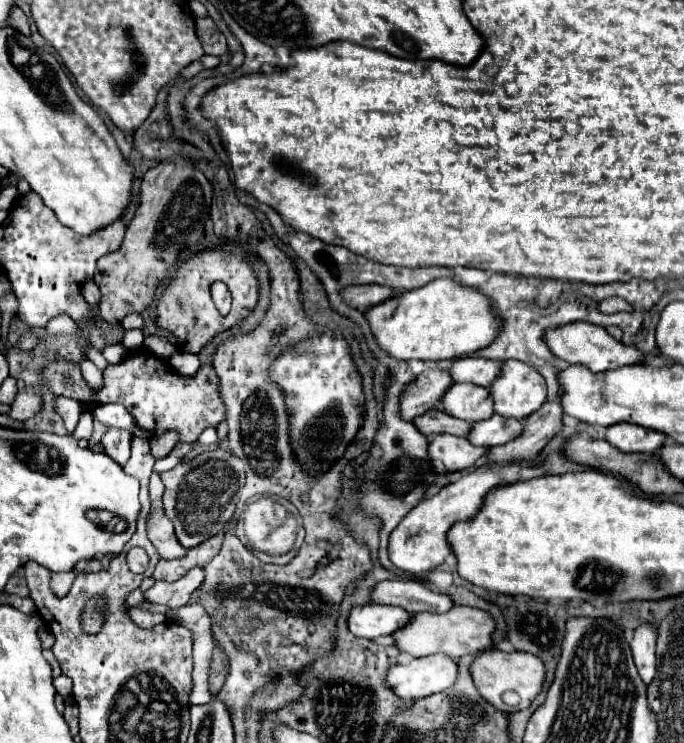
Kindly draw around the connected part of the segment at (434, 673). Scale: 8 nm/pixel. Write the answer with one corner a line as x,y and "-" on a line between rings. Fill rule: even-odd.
416,657
410,659
410,663
390,665
386,673
386,685
390,685
390,689
402,701
412,701
452,687
456,671
456,661
450,657

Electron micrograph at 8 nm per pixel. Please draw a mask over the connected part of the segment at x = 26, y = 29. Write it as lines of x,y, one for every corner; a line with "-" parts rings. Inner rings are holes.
14,7
14,9
10,9
10,27
14,27
16,31
20,31
20,33
24,33
24,35
30,35
30,25
28,25
28,19
26,19
26,15
22,13
22,9
20,7

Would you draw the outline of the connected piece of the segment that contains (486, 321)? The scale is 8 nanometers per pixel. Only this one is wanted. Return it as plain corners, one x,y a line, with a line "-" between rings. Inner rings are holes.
434,279
424,287
394,295
364,313
374,339
394,359
442,361
456,359
492,343
498,333
498,317
492,303
476,289
452,279

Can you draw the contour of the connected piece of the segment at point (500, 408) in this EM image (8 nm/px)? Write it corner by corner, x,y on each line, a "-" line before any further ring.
502,361
498,377
488,387
494,411
524,419
546,401
544,377
522,361

